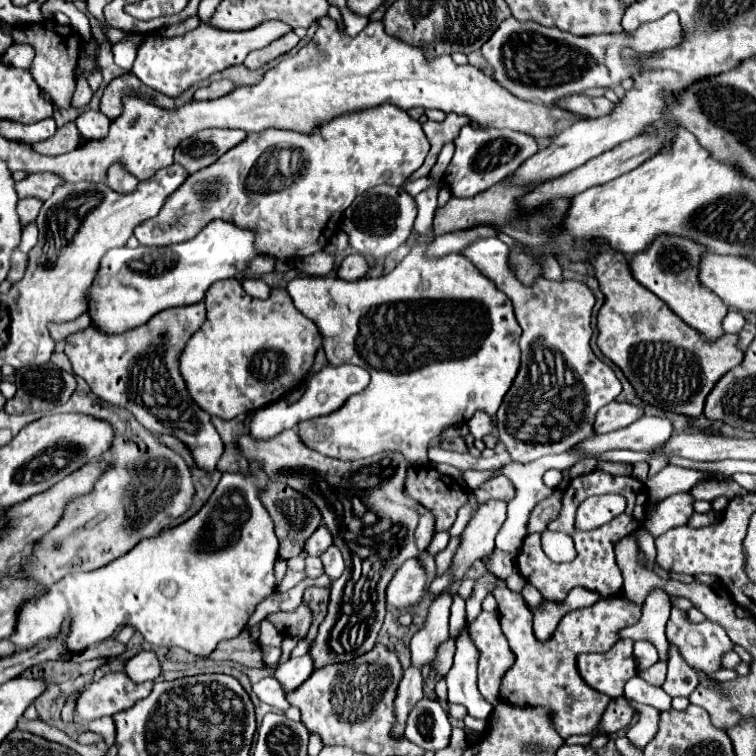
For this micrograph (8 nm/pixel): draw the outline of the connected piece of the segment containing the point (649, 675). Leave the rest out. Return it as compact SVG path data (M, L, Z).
M656 662L650 668L646 668L644 672L640 672L640 676L650 682L652 686L662 686L666 680L666 662Z

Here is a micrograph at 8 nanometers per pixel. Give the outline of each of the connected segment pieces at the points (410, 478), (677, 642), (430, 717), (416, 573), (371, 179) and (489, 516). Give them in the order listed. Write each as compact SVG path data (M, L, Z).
M410 466L406 476L406 492L432 510L438 532L454 524L458 508L468 500L468 492L456 478L444 476L432 466Z
M672 608L670 612L670 618L666 622L666 638L678 648L678 652L690 666L702 668L704 672L718 672L722 668L722 656L734 650L734 642L728 638L726 630L718 622L704 620L700 624L692 624L686 620L686 612L678 608Z
M422 698L410 712L404 736L424 750L440 750L450 740L448 712L438 700Z
M418 556L412 560L406 560L398 570L396 576L390 580L386 588L386 604L394 606L398 610L414 608L422 602L424 594L428 590L426 584L426 570Z
M392 104L366 108L364 112L346 112L328 124L312 128L312 132L284 132L268 128L268 132L248 134L236 148L230 148L216 164L194 172L184 184L168 196L164 208L152 220L144 220L134 228L134 236L142 246L164 246L184 242L204 224L220 218L230 224L256 232L256 252L280 260L296 260L322 250L322 242L330 232L330 222L338 220L352 200L378 184L402 186L422 164L428 154L428 138L418 120L412 120L404 110Z
M488 500L480 504L478 512L466 526L462 534L462 546L458 548L454 562L456 562L456 572L454 580L460 582L468 568L472 566L474 560L480 560L482 556L490 554L494 550L494 538L498 530L502 528L506 520L506 502L500 500Z

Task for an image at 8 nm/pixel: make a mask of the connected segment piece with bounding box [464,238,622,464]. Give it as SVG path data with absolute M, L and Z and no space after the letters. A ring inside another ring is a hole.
M498 238L478 240L464 256L504 292L512 304L522 328L520 370L512 388L498 408L500 442L516 462L532 462L546 454L560 454L594 436L592 422L596 412L612 402L622 390L610 366L598 360L590 348L590 314L594 296L586 284L564 280L550 282L540 278L532 288L522 286L508 268L508 246Z

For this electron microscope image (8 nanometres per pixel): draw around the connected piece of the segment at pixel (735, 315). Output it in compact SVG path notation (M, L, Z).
M730 310L728 314L726 314L726 318L724 318L724 324L722 324L722 328L726 330L726 332L734 332L734 334L738 334L740 330L742 330L742 326L744 326L744 316L738 312L738 310Z

